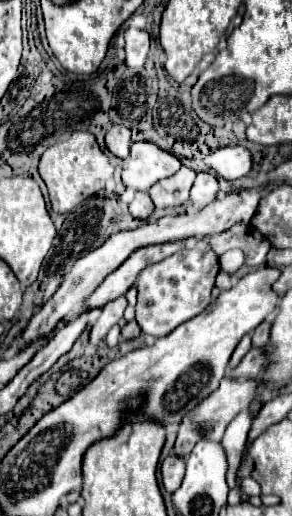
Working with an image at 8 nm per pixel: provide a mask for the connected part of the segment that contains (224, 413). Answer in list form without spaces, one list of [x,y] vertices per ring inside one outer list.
[[[224,378],[220,388],[214,394],[204,398],[204,402],[200,402],[200,406],[196,406],[196,410],[192,410],[184,416],[180,430],[178,430],[176,444],[174,444],[174,454],[180,458],[188,458],[188,454],[192,452],[192,446],[196,446],[196,442],[200,442],[202,438],[206,438],[210,442],[220,442],[226,426],[238,416],[238,412],[248,408],[248,402],[252,402],[252,394],[256,394],[256,380]]]

